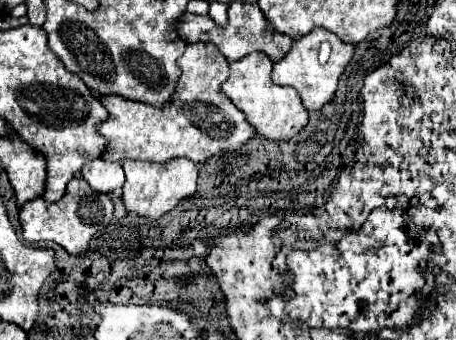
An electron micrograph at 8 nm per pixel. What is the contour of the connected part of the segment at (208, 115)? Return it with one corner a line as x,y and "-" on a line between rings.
187,43
185,55
177,61
181,69
181,77
177,81
175,93
171,95
171,101
165,103
165,107
153,107
139,101
129,101
119,95
101,95
99,103
109,111
109,119
105,123
97,125
97,131
109,139
109,147
105,149
105,159
111,161
123,161
123,159
143,159
143,161
167,161
173,157
189,157
195,163
207,161
211,155
223,153
223,151
239,151
243,143
247,143
253,137
253,127
247,123
245,115
227,99
227,95
221,91
221,83
229,79
229,67
225,55
217,51
213,43

